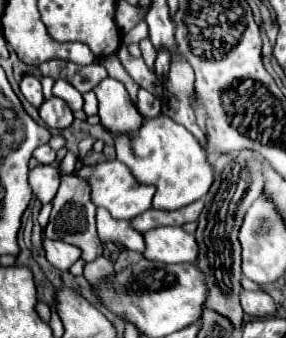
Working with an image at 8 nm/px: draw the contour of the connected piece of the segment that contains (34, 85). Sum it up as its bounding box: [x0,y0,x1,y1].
[21,77,43,107]

